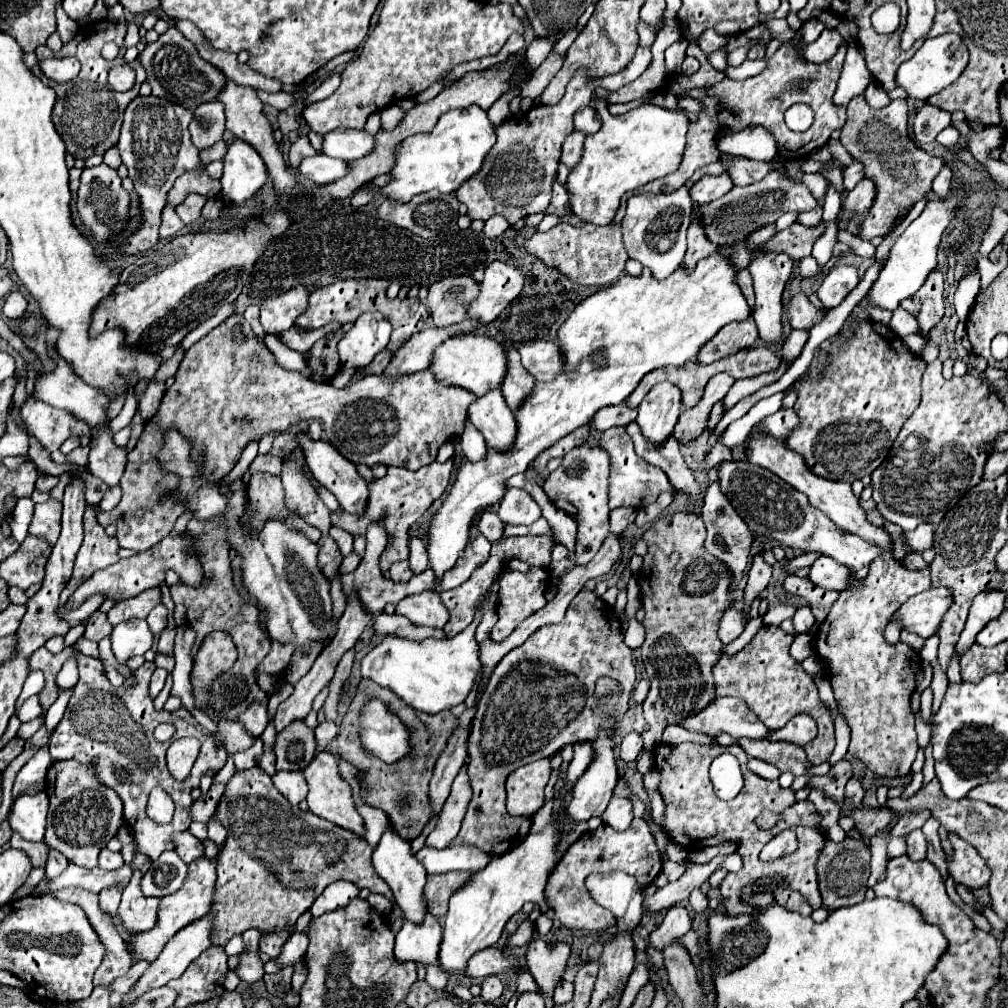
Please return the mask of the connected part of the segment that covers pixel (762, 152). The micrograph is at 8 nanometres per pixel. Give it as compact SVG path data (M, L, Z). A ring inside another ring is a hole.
M750 125L720 137L718 149L730 155L744 155L758 161L770 161L776 157L776 139L770 129L762 125Z

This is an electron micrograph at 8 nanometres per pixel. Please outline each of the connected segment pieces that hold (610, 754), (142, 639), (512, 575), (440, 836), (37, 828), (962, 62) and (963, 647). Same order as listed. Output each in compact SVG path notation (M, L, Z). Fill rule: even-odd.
M614 731L600 733L600 737L592 743L594 745L594 761L576 781L574 785L574 797L570 803L566 803L566 811L576 821L588 821L594 815L602 815L608 807L608 801L612 797L612 789L618 783L618 767L614 757Z
M128 619L116 625L110 633L112 651L120 663L134 655L144 655L152 647L152 639L154 635L144 619Z
M508 569L500 583L500 603L496 607L498 623L492 629L490 639L504 641L526 617L546 605L546 589L550 585L550 573L546 569L532 569L524 575Z
M464 765L452 783L452 791L444 803L444 809L440 813L440 821L436 823L434 831L428 835L426 845L436 847L436 849L444 849L456 837L470 797L472 797L472 789L470 789L466 765Z
M44 791L36 795L20 795L10 809L10 829L28 841L42 841L46 829L48 795Z
M956 33L926 39L924 45L918 49L918 53L900 65L896 73L896 87L902 87L908 93L908 97L928 99L930 95L940 93L946 85L956 81L956 77L964 71L966 63L968 63L968 49Z
M984 591L978 597L974 597L966 627L956 643L958 659L968 651L968 647L976 643L976 635L982 631L982 627L1004 611L1004 597L1006 593L996 593L996 591Z

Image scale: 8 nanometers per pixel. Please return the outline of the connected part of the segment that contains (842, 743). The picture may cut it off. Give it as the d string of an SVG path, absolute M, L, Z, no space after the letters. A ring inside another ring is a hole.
M838 715L838 719L836 719L836 749L834 749L832 757L830 757L830 761L838 763L846 755L848 743L850 743L850 729L848 729L846 721L842 719L842 715Z

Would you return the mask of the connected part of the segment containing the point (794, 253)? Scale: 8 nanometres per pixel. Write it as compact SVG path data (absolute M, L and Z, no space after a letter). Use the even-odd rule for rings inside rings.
M820 221L814 227L806 227L800 223L792 223L788 229L776 233L776 237L764 245L766 251L784 251L790 257L794 257L794 261L800 261L802 257L808 257L812 251L814 241L824 235L826 231L826 221Z

